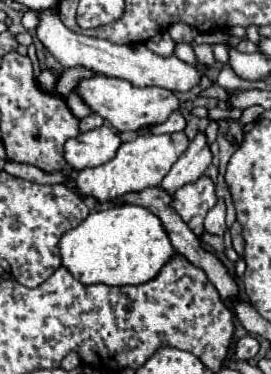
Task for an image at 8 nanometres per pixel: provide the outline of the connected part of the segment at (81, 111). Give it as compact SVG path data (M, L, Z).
M77 91L67 97L67 105L69 105L69 109L75 113L75 117L79 117L79 119L83 119L83 117L87 117L87 115L93 113L93 111L89 109L89 105L79 97Z

